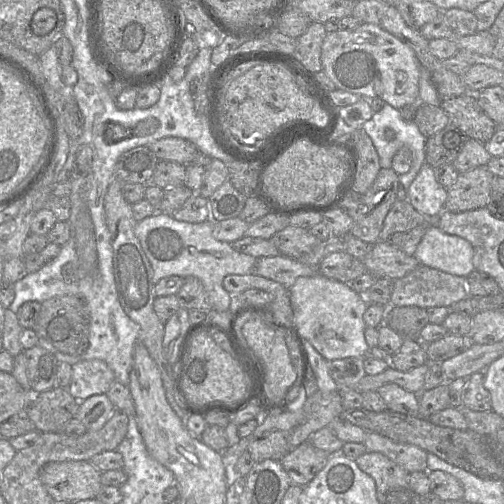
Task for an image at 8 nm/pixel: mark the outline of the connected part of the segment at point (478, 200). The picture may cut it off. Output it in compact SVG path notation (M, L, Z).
M477 167L459 173L454 184L447 189L445 210L451 212L465 212L486 208L490 199L494 177L495 176L486 167Z

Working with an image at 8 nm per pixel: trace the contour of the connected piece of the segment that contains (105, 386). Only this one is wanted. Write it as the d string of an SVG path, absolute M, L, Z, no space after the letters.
M81 360L72 365L69 393L78 401L93 395L106 394L116 381L111 368L102 360Z

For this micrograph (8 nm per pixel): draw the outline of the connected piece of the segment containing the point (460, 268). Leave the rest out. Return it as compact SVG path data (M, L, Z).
M437 225L428 227L414 257L419 265L459 277L468 277L475 270L471 243L442 232Z

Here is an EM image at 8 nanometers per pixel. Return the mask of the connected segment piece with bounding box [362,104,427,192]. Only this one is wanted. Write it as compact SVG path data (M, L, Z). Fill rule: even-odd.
M385 104L384 107L373 114L371 119L366 121L362 128L371 138L378 153L381 168L391 168L392 158L401 147L409 147L412 152L412 167L406 174L399 175L399 184L407 190L425 164L425 144L427 138L420 132L414 122L405 121L400 110Z

